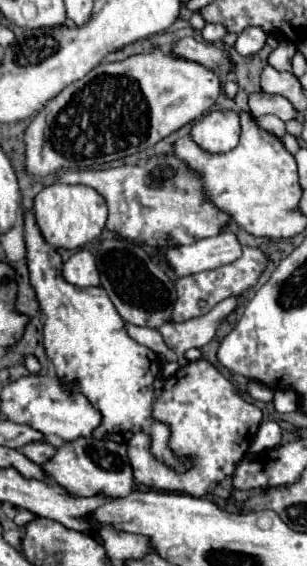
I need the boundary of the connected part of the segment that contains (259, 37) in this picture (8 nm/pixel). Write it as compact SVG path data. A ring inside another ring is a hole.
M245 28L235 42L235 48L241 56L253 56L257 54L267 40L267 32L263 32L261 28Z

